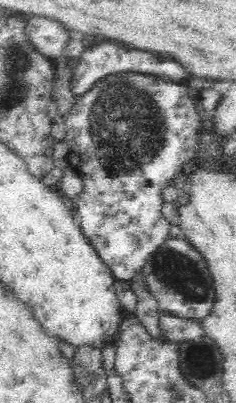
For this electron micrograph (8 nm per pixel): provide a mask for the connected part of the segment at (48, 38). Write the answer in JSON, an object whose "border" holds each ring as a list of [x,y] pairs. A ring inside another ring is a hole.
{"border":[[[39,16],[28,17],[25,21],[25,36],[40,56],[53,60],[64,55],[72,33],[60,22]]]}

